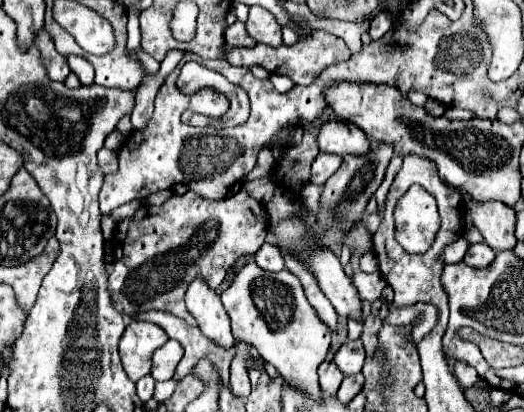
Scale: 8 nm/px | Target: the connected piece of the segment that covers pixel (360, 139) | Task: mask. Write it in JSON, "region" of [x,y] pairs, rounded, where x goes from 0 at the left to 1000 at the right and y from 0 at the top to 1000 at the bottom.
{"region":[[[624,294],[609,313],[605,352],[620,371],[662,376],[662,371],[700,371],[704,342],[697,323],[670,294]]]}

